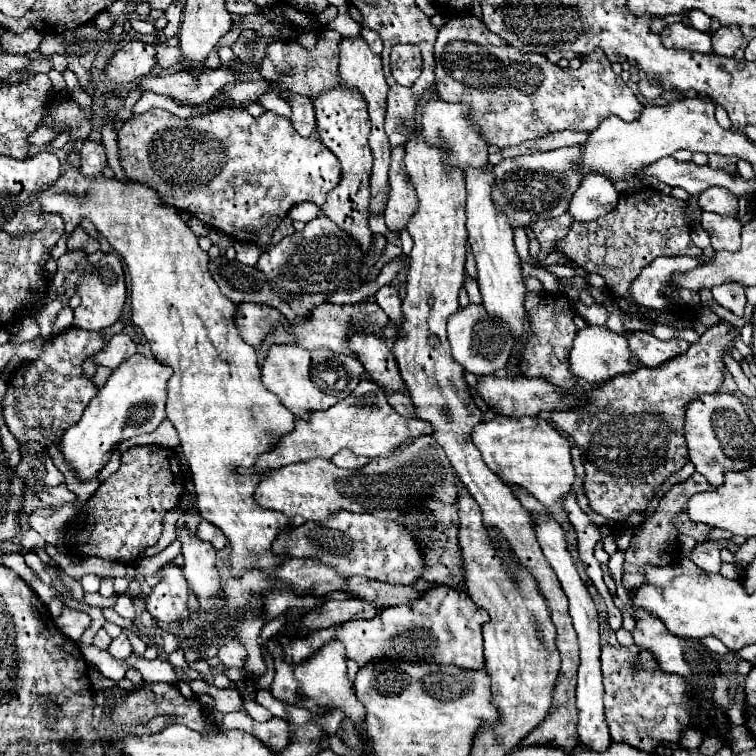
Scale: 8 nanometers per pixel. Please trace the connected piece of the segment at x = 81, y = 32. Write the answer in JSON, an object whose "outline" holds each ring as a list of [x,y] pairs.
{"outline":[[[83,24],[71,32],[61,32],[59,36],[43,36],[41,54],[51,56],[53,52],[69,58],[71,72],[77,74],[79,82],[85,86],[91,82],[89,68],[95,60],[95,54],[107,44],[109,30],[97,30],[93,24]]]}

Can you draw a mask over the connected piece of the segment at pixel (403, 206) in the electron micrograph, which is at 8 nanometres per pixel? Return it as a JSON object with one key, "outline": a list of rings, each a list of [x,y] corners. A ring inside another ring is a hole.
{"outline":[[[395,146],[391,152],[391,168],[389,168],[391,194],[385,210],[385,224],[389,230],[403,230],[417,204],[415,190],[411,188],[407,172],[403,168],[403,158],[405,158],[405,148]]]}

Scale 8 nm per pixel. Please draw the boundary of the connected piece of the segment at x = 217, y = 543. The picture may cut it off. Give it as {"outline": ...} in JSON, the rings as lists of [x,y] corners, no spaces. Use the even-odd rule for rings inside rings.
{"outline":[[[203,520],[203,522],[197,526],[197,536],[199,536],[201,540],[211,542],[217,550],[221,550],[221,548],[227,544],[227,538],[223,536],[223,532],[221,532],[215,524],[211,524],[211,522],[207,522],[207,520]]]}

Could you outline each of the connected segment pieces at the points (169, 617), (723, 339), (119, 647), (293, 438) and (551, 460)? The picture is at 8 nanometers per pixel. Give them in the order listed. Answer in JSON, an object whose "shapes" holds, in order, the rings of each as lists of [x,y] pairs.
{"shapes":[[[[167,562],[159,570],[161,582],[151,590],[145,600],[147,612],[159,622],[181,622],[189,616],[189,588],[187,580],[183,578],[183,568]]],[[[719,322],[711,326],[701,338],[689,346],[687,352],[667,360],[657,368],[637,368],[635,372],[627,372],[625,376],[615,376],[607,382],[601,382],[591,388],[575,386],[569,390],[575,398],[579,398],[579,406],[571,406],[567,410],[553,410],[551,422],[565,434],[569,434],[577,448],[581,450],[581,460],[585,466],[585,482],[583,490],[589,500],[593,512],[605,516],[609,522],[627,520],[631,512],[645,510],[651,498],[661,490],[661,486],[685,466],[689,460],[687,444],[683,436],[685,426],[685,408],[691,400],[697,400],[701,394],[717,392],[723,382],[723,360],[721,354],[729,352],[727,344],[733,340],[737,328],[727,322]]],[[[119,634],[111,646],[109,646],[109,654],[117,660],[127,660],[131,654],[133,654],[133,648],[131,648],[131,642],[127,638],[127,634]]],[[[361,380],[355,388],[355,394],[349,394],[347,400],[341,400],[339,404],[321,410],[311,412],[309,420],[295,418],[295,430],[281,436],[275,446],[271,446],[269,452],[259,454],[257,462],[251,468],[237,468],[239,474],[255,474],[267,468],[279,468],[283,464],[295,464],[305,462],[313,458],[331,458],[343,448],[349,448],[355,456],[389,456],[397,446],[411,438],[419,438],[423,434],[431,434],[431,424],[419,420],[419,418],[403,418],[399,416],[387,402],[383,390],[369,380]]],[[[495,416],[493,420],[483,420],[473,430],[473,442],[487,466],[501,476],[501,480],[523,486],[545,508],[553,506],[573,488],[575,470],[571,464],[571,442],[565,434],[549,428],[549,422],[543,418]]]]}

